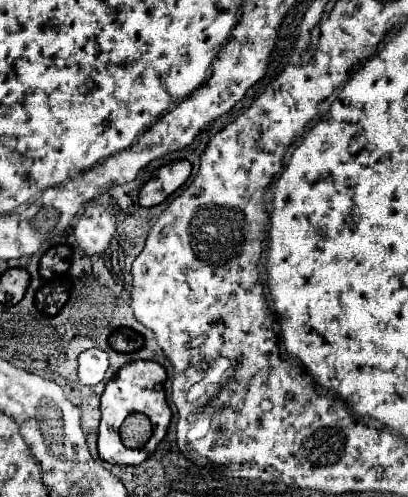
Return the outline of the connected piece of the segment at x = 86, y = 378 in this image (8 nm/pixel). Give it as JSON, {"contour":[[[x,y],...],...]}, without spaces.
{"contour":[[[87,349],[79,355],[79,381],[83,385],[97,385],[103,381],[109,367],[109,357],[103,349]]]}

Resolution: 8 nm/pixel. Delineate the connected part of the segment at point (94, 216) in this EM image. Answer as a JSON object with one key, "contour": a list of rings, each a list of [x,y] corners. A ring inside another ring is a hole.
{"contour":[[[91,203],[85,207],[85,213],[79,217],[73,233],[85,255],[99,255],[109,247],[115,229],[117,229],[115,215]]]}

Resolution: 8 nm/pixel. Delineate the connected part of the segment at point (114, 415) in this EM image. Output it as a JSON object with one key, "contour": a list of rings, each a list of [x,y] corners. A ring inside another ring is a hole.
{"contour":[[[133,361],[129,365],[125,365],[105,387],[103,397],[101,397],[101,425],[99,425],[99,457],[107,463],[117,463],[117,465],[139,465],[143,463],[157,447],[157,443],[165,437],[167,427],[171,423],[171,409],[165,401],[165,391],[163,391],[163,383],[167,379],[165,369],[155,363],[155,361]],[[131,413],[145,413],[147,417],[155,417],[155,433],[153,437],[147,441],[145,447],[141,449],[125,449],[119,437],[119,427],[125,421],[127,415]]]}

